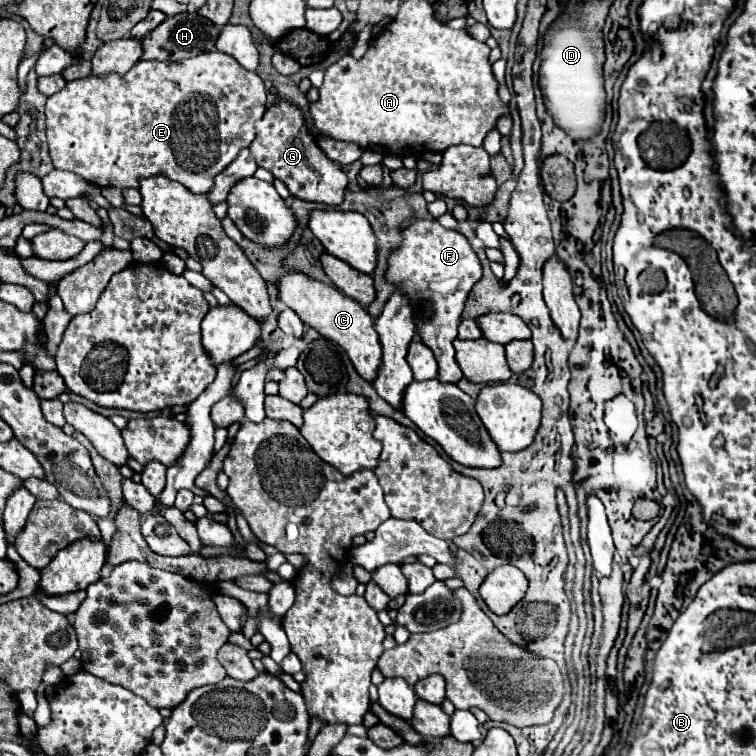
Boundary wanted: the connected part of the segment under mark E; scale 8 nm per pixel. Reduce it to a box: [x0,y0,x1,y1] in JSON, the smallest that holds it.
[46,51,266,195]

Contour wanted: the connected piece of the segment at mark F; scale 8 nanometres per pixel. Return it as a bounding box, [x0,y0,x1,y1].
[388,219,482,383]

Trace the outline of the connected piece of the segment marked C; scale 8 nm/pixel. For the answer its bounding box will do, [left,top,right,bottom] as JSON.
[276,271,382,383]

